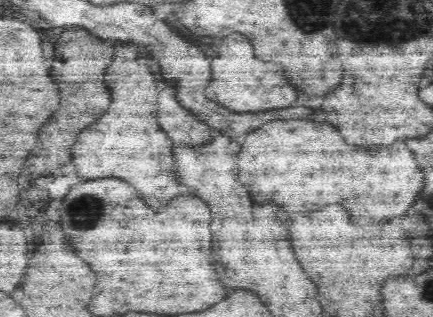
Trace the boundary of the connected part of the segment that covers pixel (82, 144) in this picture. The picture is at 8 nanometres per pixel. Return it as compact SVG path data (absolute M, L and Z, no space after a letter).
M142 75L103 76L110 89L112 107L88 129L83 129L71 147L72 164L82 180L100 177L122 177L130 181L142 199L160 209L178 195L178 181L172 173L172 139L158 123L156 97L158 91L152 81L142 81Z

